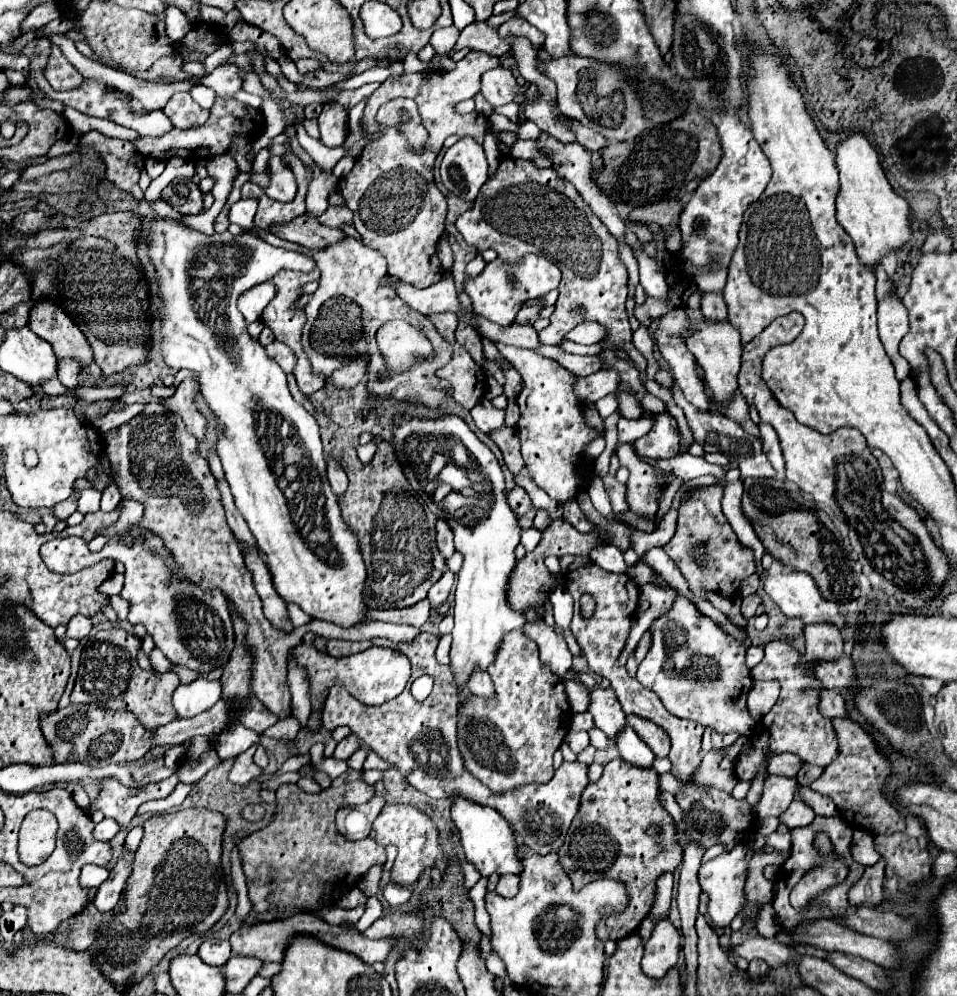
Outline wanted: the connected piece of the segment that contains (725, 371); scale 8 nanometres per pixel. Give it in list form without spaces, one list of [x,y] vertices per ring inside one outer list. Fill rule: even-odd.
[[[697,321],[693,331],[687,335],[687,349],[693,353],[697,363],[705,371],[705,383],[713,391],[717,401],[727,401],[737,391],[737,373],[741,367],[741,339],[739,331],[729,321]]]

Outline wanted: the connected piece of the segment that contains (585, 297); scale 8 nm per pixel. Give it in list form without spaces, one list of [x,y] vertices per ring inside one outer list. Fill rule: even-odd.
[[[501,157],[501,163],[491,177],[479,191],[479,197],[473,201],[473,207],[465,211],[457,223],[457,231],[463,235],[467,245],[473,245],[477,251],[495,249],[499,259],[503,261],[517,261],[525,253],[543,255],[549,261],[561,265],[561,289],[559,299],[555,305],[555,313],[551,315],[549,327],[545,327],[539,333],[539,341],[543,345],[557,345],[565,333],[582,322],[582,318],[589,321],[597,321],[609,331],[607,341],[621,341],[631,339],[631,327],[629,317],[625,313],[625,301],[627,301],[627,269],[619,257],[619,245],[617,239],[607,231],[607,227],[601,223],[601,219],[591,211],[591,207],[581,199],[579,191],[573,187],[573,183],[565,181],[557,175],[555,169],[539,169],[533,161],[527,159],[511,159]],[[578,307],[583,308],[583,315],[577,314]]]

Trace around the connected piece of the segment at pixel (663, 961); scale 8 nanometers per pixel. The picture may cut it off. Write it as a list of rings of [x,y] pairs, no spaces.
[[[669,919],[659,921],[653,929],[651,939],[645,943],[645,955],[641,961],[641,969],[651,979],[661,979],[679,957],[681,935],[673,927]]]

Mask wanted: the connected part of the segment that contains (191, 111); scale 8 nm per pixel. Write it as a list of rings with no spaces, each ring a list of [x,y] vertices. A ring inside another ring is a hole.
[[[175,93],[165,105],[163,113],[171,119],[171,123],[179,129],[189,129],[195,125],[203,125],[209,119],[209,111],[201,109],[189,93]]]

